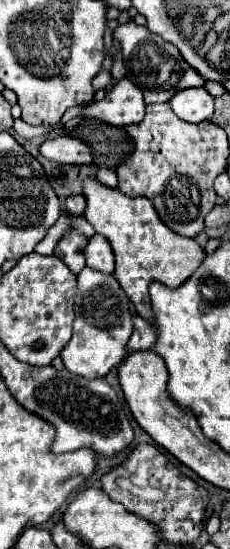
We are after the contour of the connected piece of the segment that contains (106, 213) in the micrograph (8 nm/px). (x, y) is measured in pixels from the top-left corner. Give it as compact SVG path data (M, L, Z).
M86 179L82 193L88 203L84 211L84 219L96 229L96 233L104 235L114 249L116 255L114 277L118 279L126 295L132 299L136 313L154 327L154 315L152 315L150 293L148 293L150 283L160 281L170 289L180 287L184 279L190 279L196 267L202 265L202 259L206 257L204 249L194 239L174 235L174 231L170 231L160 221L150 199L144 197L132 199L128 195L122 195L122 191L118 189L104 187L98 179Z

